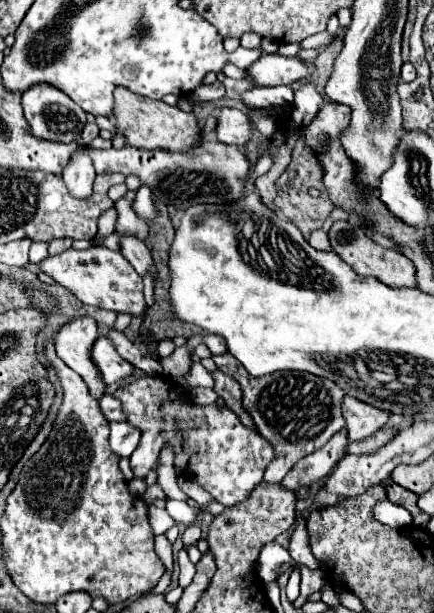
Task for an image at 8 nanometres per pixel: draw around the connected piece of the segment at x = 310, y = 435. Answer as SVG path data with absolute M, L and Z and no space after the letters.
M232 353L212 355L212 359L220 371L228 373L240 383L242 407L252 417L256 431L276 449L276 461L272 461L272 465L264 473L264 479L268 483L280 483L296 465L296 461L320 449L330 441L334 433L338 433L346 425L340 407L344 391L324 377L316 377L304 371L276 371L266 377L252 377L246 373L240 361L232 357Z

